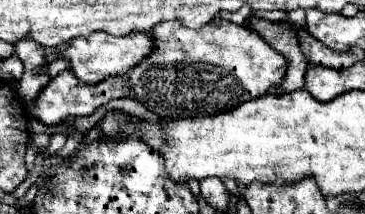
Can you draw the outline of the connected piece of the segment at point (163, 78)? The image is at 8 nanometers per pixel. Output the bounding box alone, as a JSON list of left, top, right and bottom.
[127,20,287,116]

